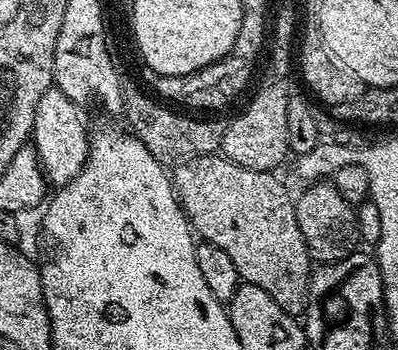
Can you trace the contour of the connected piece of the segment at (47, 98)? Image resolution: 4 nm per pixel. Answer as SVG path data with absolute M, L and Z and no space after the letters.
M55 85L42 92L38 99L38 108L34 108L30 146L36 151L45 179L51 185L53 182L53 187L59 188L74 180L74 176L78 176L86 164L90 129L84 123L84 113L77 102L70 100L70 96L66 96L66 92L62 92Z

